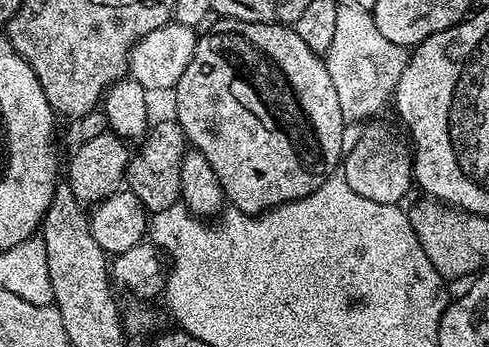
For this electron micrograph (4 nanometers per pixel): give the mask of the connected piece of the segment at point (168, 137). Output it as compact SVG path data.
M176 119L161 120L152 125L140 141L141 149L132 153L127 173L128 191L139 198L146 213L162 212L171 205L178 203L181 198L181 183L179 170L183 170L183 158L187 151L185 131Z

